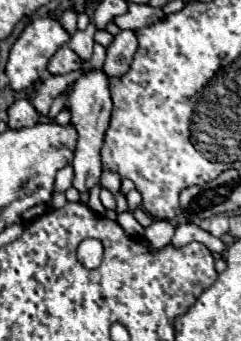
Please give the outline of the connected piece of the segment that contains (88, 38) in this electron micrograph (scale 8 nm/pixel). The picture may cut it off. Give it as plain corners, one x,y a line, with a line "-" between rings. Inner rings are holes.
93,21
88,25
88,30
84,32
76,32
70,40
68,40
68,48
74,50
82,60
88,60
92,56
92,48
94,48
95,40
94,34
97,28

